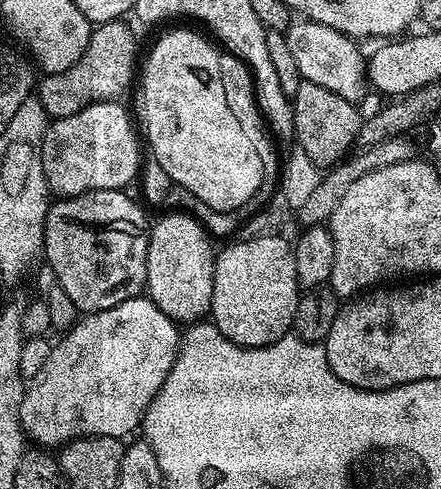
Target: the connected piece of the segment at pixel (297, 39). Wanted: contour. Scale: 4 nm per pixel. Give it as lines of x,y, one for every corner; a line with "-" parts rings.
294,20
285,30
288,49
291,50
296,64
300,67
303,79
312,84
320,84
320,88
328,88
328,92
336,92
336,96
344,96
344,100
355,104
368,91
366,76
367,59
357,50
355,39
346,34
336,32
336,28
328,28
319,22

